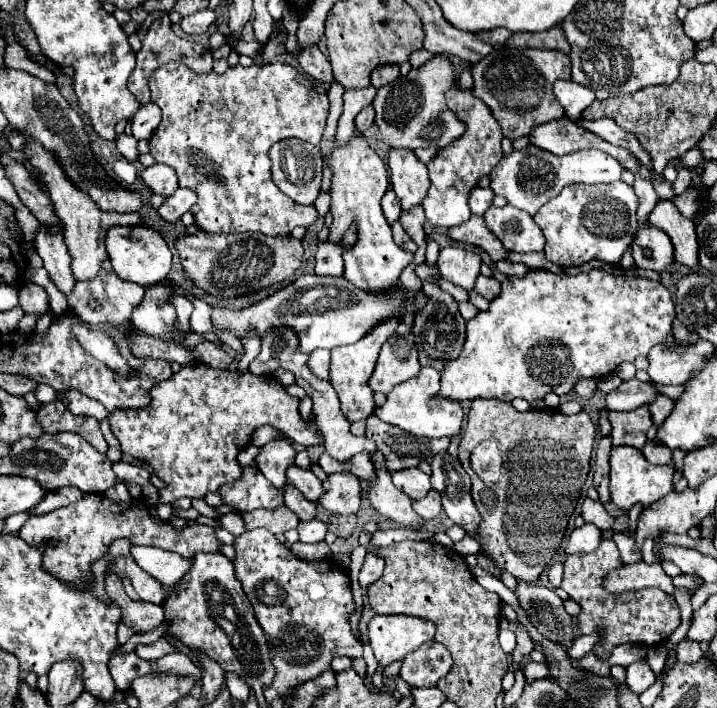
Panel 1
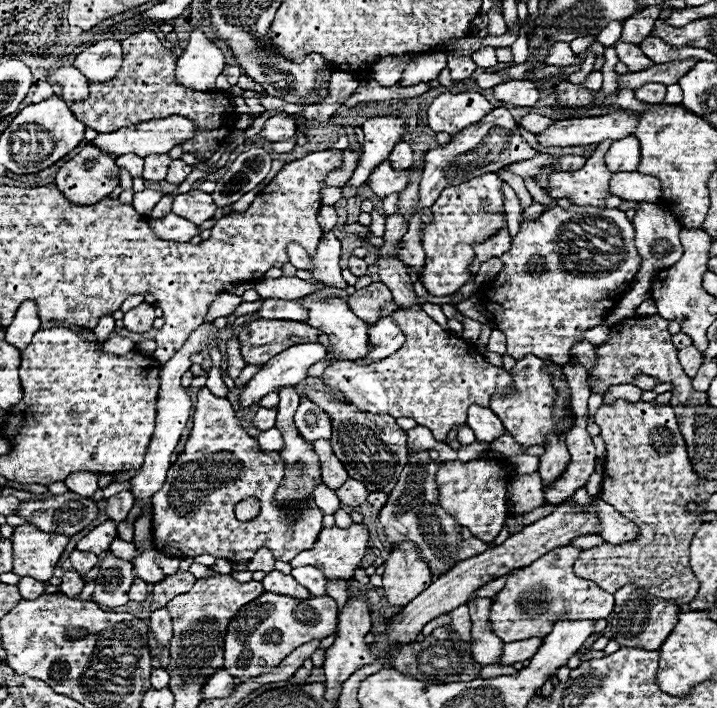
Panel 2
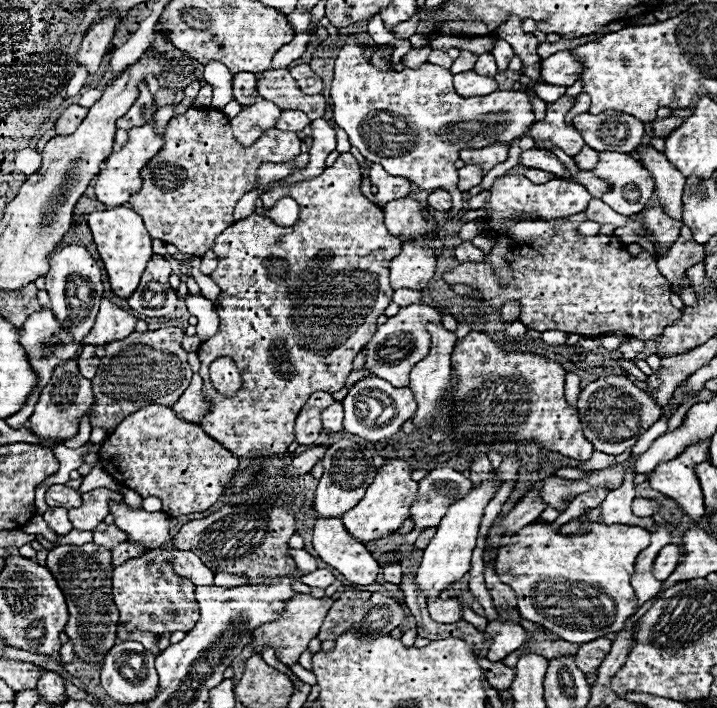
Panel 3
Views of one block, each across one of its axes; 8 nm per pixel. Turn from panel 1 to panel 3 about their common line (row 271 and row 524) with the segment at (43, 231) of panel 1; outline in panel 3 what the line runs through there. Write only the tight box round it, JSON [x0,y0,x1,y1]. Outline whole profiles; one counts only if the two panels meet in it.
[42,508,72,536]

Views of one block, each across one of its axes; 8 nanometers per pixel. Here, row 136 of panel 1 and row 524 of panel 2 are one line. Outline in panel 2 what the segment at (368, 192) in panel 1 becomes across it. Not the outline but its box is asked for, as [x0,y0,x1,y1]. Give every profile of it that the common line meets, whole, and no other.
[290,524,368,580]

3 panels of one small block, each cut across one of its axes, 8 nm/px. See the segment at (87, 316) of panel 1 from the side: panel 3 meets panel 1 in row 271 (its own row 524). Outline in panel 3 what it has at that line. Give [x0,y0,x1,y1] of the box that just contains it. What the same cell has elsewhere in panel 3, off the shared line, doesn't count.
[94,524,126,550]

